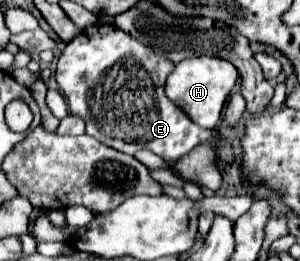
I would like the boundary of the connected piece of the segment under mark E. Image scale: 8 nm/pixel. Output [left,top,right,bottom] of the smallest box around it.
[55,24,213,160]

